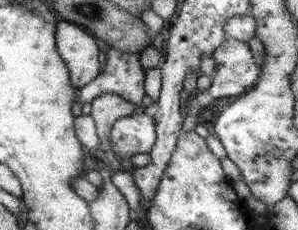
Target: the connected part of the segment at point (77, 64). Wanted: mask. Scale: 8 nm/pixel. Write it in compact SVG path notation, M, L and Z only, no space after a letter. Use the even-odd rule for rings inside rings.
M68 21L54 22L55 46L68 69L70 85L80 90L98 76L98 45L82 27Z

